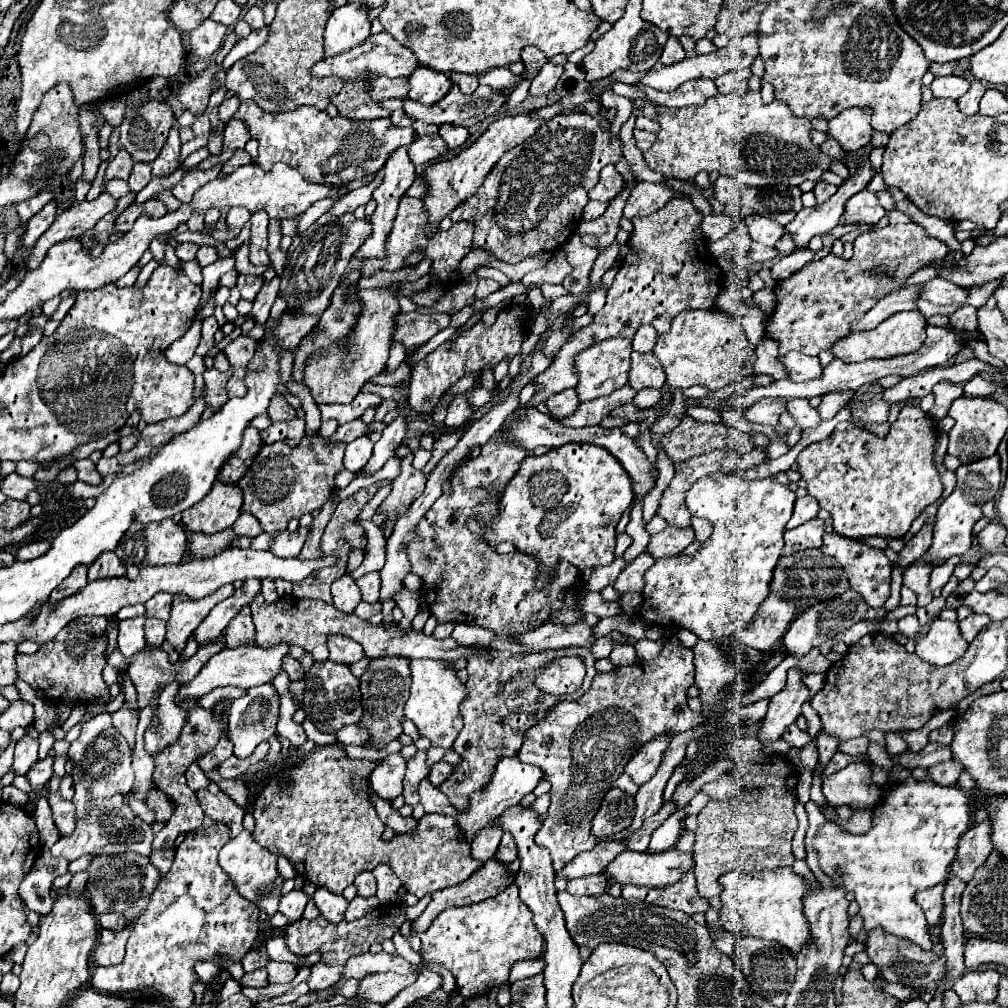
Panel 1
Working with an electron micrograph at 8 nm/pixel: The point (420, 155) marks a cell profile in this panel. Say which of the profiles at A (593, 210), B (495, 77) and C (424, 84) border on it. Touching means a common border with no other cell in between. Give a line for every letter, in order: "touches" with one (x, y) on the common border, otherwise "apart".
A: apart
B: apart
C: apart

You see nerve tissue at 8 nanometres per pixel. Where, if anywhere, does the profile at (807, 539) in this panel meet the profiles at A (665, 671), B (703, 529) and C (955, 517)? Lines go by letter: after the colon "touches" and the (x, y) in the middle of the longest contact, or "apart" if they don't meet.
A: apart
B: apart
C: apart

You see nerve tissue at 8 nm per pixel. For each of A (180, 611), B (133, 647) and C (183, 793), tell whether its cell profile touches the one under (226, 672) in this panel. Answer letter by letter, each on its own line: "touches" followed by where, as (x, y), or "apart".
A: apart
B: apart
C: touches (188, 697)

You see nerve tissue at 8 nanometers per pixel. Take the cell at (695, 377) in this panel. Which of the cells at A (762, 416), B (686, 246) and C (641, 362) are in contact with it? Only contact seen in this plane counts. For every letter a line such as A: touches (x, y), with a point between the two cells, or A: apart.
A: apart
B: touches (682, 312)
C: touches (661, 364)

